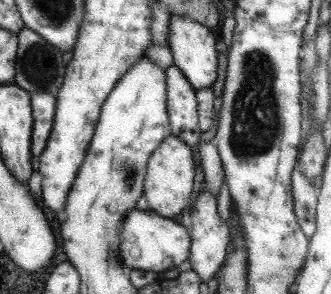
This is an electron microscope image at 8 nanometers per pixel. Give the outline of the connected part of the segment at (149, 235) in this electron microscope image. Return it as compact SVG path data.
M132 209L124 214L122 232L120 232L120 261L127 271L139 270L160 274L160 272L174 268L184 268L184 261L188 259L190 251L190 235L188 231L178 225L178 221L164 219L164 216L154 211Z

